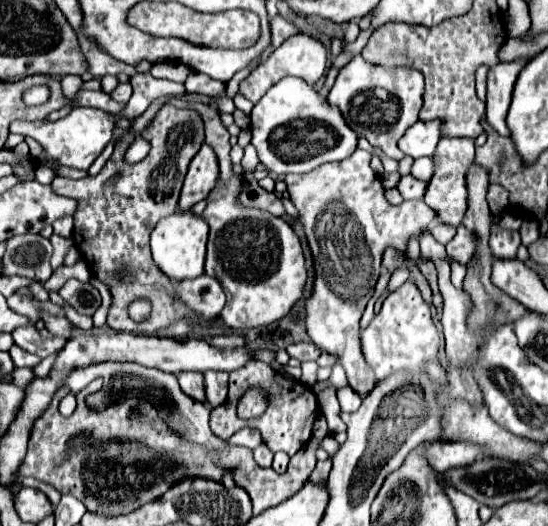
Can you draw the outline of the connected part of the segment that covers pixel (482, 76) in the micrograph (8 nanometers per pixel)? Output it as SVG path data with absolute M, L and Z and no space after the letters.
M481 66L478 68L475 74L476 81L476 93L480 100L486 100L486 82L487 82L487 74L489 68L486 66Z

